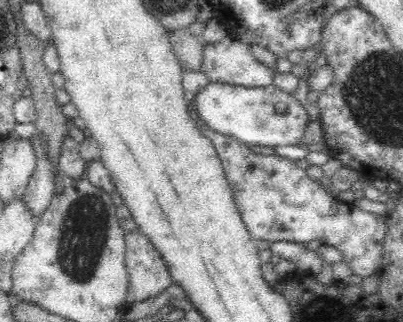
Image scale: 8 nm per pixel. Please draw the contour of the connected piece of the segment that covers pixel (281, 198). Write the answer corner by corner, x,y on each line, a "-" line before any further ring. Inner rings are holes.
194,97
186,102
190,118
196,122
202,135
212,142
220,158
235,205
253,240
306,244
312,239
320,239
344,255
354,275
365,278
381,272
382,241
387,231
385,217
367,213
348,197
332,197
319,183
311,180
307,170
298,167
295,160
276,154
267,156
236,138
212,131
199,118

